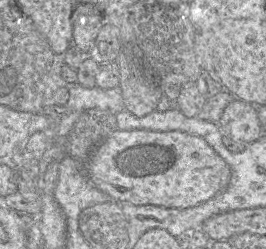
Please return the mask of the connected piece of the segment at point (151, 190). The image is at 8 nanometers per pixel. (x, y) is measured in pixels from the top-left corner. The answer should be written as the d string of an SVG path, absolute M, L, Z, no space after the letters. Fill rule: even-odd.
M114 131L92 152L86 166L90 181L111 199L134 205L186 209L226 189L231 169L203 139L181 131Z

